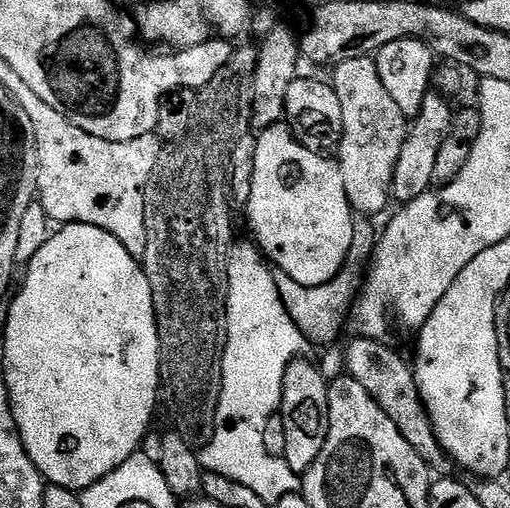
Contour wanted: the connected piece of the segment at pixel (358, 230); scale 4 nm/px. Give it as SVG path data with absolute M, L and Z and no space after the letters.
M357 219L353 223L353 245L349 249L349 258L346 259L344 267L327 283L319 287L296 286L297 305L289 305L289 314L293 316L293 321L299 327L299 331L304 335L306 342L317 345L329 345L341 333L341 328L345 325L345 320L349 317L349 312L354 312L355 302L359 297L359 290L363 285L363 274L370 261L366 259L365 253L373 256L373 250L379 240L378 230L373 230L373 225L369 219Z

